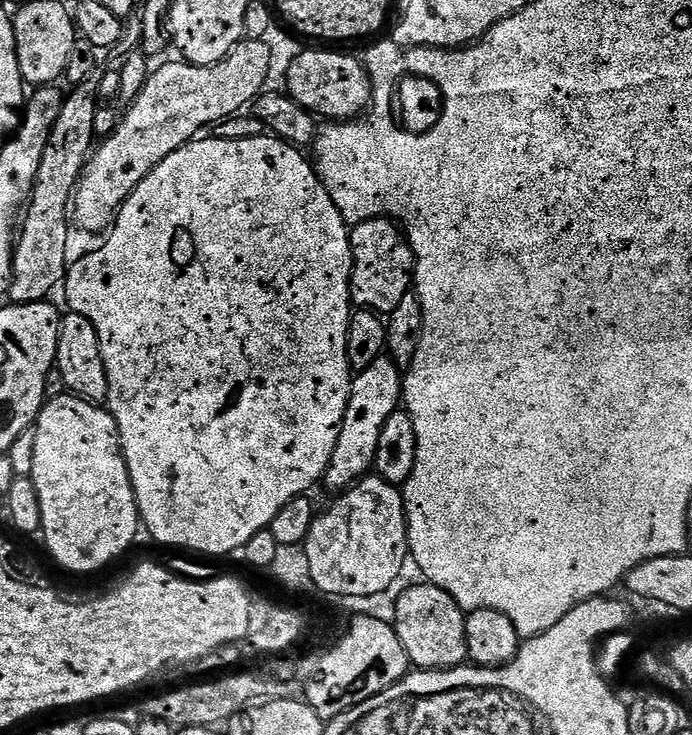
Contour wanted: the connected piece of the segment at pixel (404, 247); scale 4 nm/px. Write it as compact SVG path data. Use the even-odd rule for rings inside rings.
M373 218L355 225L352 238L352 302L357 309L387 314L414 288L416 255L401 225L387 218Z

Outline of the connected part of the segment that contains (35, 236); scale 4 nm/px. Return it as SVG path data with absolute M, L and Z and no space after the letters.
M97 64L83 83L75 85L65 97L62 111L43 151L38 177L32 185L12 256L12 282L7 297L11 303L33 304L45 300L55 283L67 275L66 245L72 229L70 209L75 188L91 155L96 137L96 114L100 86L107 67Z

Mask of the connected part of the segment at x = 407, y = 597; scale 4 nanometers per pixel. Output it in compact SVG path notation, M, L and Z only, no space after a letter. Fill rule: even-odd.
M427 582L412 584L396 600L394 627L408 655L409 665L418 668L458 668L468 660L465 609L446 590Z

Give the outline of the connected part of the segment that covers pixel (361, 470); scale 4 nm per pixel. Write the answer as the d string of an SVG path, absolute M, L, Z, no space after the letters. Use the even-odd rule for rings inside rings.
M385 354L366 370L355 373L350 386L350 398L346 406L346 418L342 418L342 430L338 434L338 446L334 446L334 458L324 471L323 487L333 488L339 494L352 487L357 480L373 471L378 454L378 438L382 438L382 426L402 404L404 376L402 370Z

